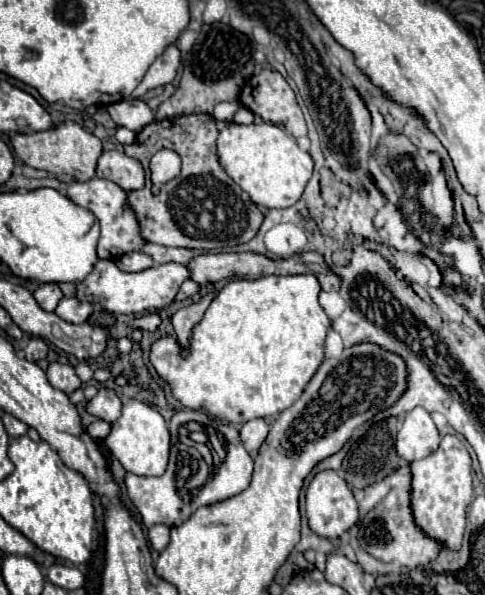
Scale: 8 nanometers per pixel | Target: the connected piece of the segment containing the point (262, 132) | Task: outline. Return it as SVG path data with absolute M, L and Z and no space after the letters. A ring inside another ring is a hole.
M227 123L217 137L217 157L223 171L251 197L251 201L267 209L285 209L295 205L313 173L311 155L297 147L291 133L273 123Z

